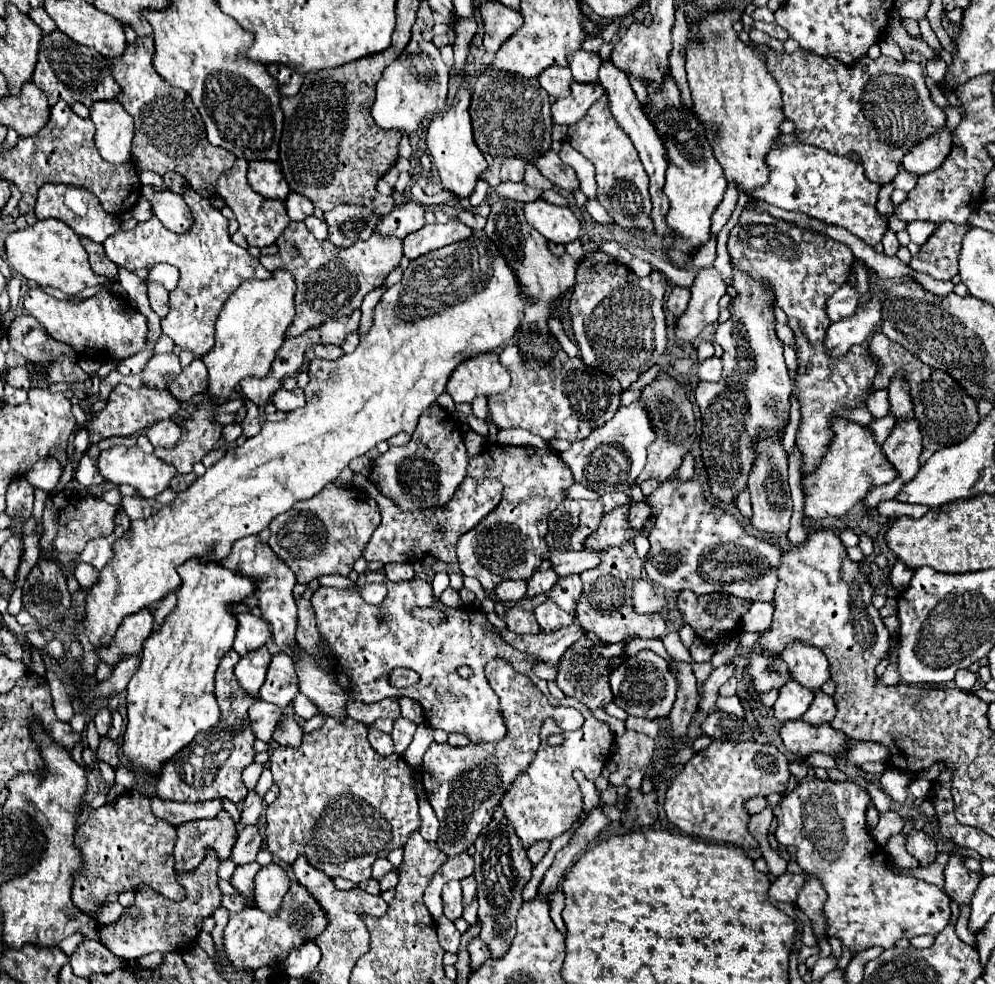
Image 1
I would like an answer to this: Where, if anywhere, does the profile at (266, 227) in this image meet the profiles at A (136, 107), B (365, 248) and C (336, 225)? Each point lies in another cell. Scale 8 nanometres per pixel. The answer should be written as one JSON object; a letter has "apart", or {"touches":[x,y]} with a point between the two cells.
{"A":{"touches":[223,171]},"B":{"touches":[282,231]},"C":"apart"}

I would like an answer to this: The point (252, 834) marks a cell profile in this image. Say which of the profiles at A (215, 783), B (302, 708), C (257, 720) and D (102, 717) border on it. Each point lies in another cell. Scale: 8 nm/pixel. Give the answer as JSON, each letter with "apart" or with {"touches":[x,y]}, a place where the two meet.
{"A":"apart","B":"apart","C":"apart","D":"apart"}

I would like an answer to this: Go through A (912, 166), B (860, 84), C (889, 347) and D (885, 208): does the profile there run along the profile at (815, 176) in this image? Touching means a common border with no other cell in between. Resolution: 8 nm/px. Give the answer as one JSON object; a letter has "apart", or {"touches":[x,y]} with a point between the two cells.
{"A":"apart","B":{"touches":[823,149]},"C":"apart","D":{"touches":[876,205]}}

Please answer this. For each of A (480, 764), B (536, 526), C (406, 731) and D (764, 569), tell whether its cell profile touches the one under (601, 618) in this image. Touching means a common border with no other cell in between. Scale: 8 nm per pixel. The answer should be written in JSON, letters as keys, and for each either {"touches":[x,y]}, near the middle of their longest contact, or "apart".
{"A":"apart","B":"apart","C":"apart","D":{"touches":[642,569]}}

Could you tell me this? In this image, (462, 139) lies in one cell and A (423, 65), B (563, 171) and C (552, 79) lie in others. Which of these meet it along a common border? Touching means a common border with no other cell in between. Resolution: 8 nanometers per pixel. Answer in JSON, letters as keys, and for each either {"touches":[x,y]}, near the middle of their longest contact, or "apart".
{"A":{"touches":[440,112]},"B":"apart","C":"apart"}

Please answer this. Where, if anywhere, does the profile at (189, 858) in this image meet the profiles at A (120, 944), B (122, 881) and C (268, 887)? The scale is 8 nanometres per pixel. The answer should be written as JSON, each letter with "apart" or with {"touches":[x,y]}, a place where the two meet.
{"A":{"touches":[202,861]},"B":{"touches":[172,849]},"C":"apart"}

